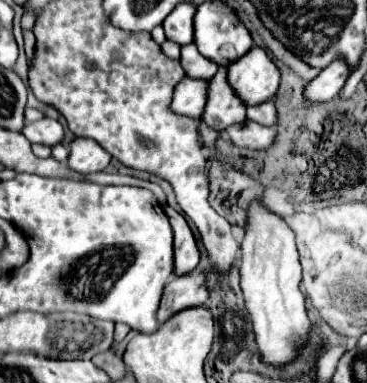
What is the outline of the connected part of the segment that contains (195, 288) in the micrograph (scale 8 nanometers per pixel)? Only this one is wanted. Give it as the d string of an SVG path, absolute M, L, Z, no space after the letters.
M191 271L187 275L173 275L171 281L165 285L157 319L159 323L163 323L177 311L203 305L207 299L209 299L209 291L207 291L205 273Z

